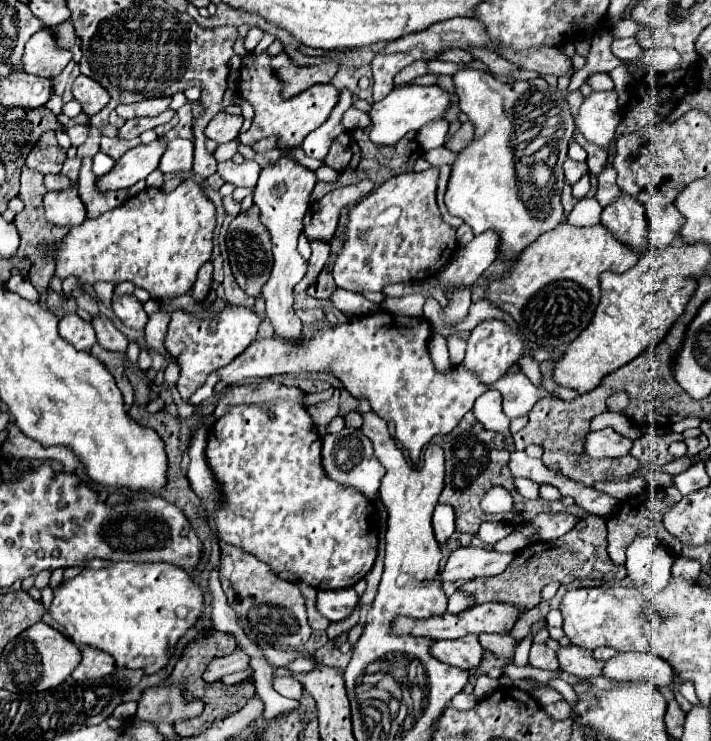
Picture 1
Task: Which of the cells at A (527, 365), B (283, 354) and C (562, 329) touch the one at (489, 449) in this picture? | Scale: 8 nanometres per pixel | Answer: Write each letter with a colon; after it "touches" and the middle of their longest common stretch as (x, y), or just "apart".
A: apart
B: touches (452, 428)
C: apart

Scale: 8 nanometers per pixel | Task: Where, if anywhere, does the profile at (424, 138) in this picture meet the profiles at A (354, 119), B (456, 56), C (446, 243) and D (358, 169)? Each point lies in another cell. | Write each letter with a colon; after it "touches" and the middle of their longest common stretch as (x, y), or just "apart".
A: apart
B: apart
C: apart
D: touches (418, 142)

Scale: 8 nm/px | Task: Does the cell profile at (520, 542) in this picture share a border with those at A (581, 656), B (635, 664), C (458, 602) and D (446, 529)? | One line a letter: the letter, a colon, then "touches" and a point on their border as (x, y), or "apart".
A: apart
B: apart
C: apart
D: apart

